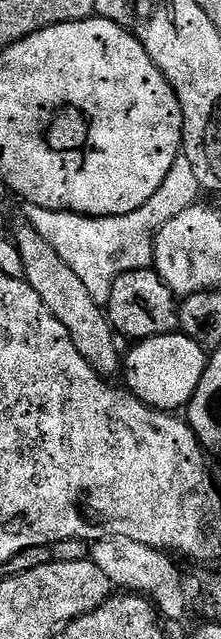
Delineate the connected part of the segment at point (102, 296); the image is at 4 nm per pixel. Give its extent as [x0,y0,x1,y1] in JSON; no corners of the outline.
[27,156,202,307]

